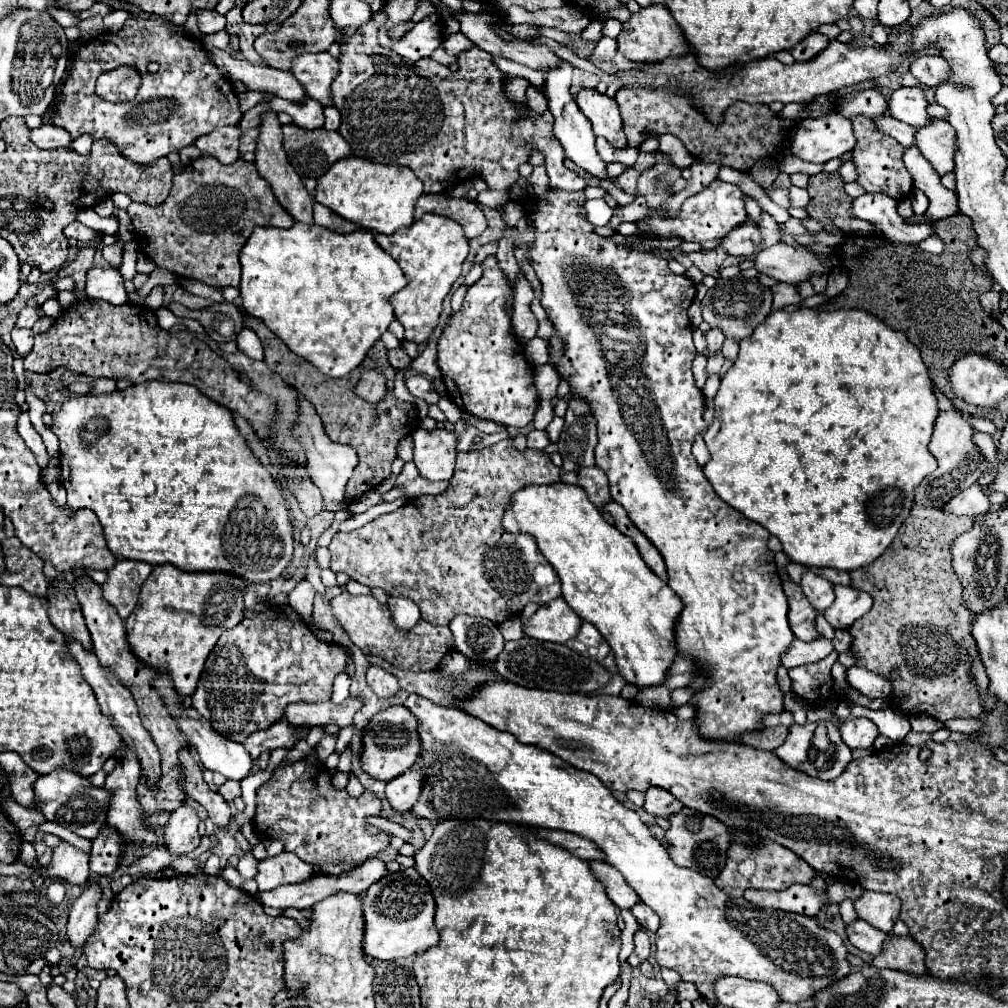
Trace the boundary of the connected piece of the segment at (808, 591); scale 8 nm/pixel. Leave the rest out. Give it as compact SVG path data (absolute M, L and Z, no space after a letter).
M804 573L800 587L804 591L804 595L808 597L808 601L812 603L812 607L818 613L824 613L832 603L834 603L834 591L832 591L832 583L822 579L816 573Z

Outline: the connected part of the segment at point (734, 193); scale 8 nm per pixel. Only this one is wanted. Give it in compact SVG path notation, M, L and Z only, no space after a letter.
M718 179L718 183L714 183L714 201L684 201L680 211L676 215L666 215L660 209L650 209L650 215L644 217L642 221L638 221L636 225L648 225L652 235L658 239L676 239L680 237L682 241L696 241L702 245L702 249L714 249L718 247L720 239L732 231L736 225L746 221L746 211L744 211L744 203L742 203L742 193L736 185L722 185L722 181Z

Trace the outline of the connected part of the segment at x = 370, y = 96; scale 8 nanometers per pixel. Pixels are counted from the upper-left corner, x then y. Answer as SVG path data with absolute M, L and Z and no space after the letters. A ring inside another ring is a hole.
M380 11L370 23L362 25L354 37L344 37L344 45L340 47L340 73L334 79L332 97L334 107L342 115L342 125L338 131L350 143L352 155L374 163L396 163L410 167L424 185L434 185L440 181L450 187L480 177L490 189L510 191L518 181L518 167L530 161L532 151L540 151L544 155L544 167L548 167L548 177L554 189L578 193L586 187L586 181L564 165L564 151L562 143L554 137L554 117L550 117L550 109L536 113L528 105L510 101L504 91L504 73L494 65L492 55L478 47L462 51L457 58L457 73L448 71L436 61L430 63L430 59L422 59L422 65L416 67L410 61L402 61L402 57L398 57L398 53L392 49L378 45L378 27L384 23L386 13ZM442 97L450 97L450 105L446 101L446 111L442 111Z

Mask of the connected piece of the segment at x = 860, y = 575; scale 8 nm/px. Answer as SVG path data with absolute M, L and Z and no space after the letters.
M914 505L908 519L902 523L898 537L886 549L882 557L878 557L872 565L851 571L851 586L872 595L874 605L866 613L866 617L858 619L848 633L854 637L850 645L850 653L856 657L856 667L866 667L872 673L890 681L890 669L900 669L900 679L892 681L892 695L888 697L892 709L900 709L906 715L930 715L938 721L950 719L970 719L978 717L984 709L978 699L978 691L968 677L972 655L976 653L976 643L970 635L972 619L976 617L962 603L962 585L952 569L950 545L956 537L970 531L974 527L976 517L954 517L954 513L946 513L944 509L928 509L922 505Z

